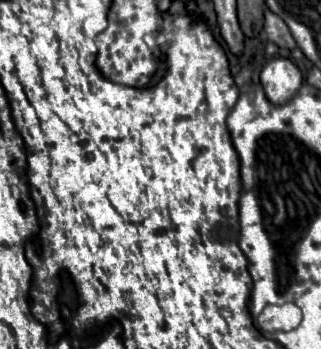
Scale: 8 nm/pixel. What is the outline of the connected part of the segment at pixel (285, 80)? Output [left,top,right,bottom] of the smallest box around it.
[259,56,303,104]

